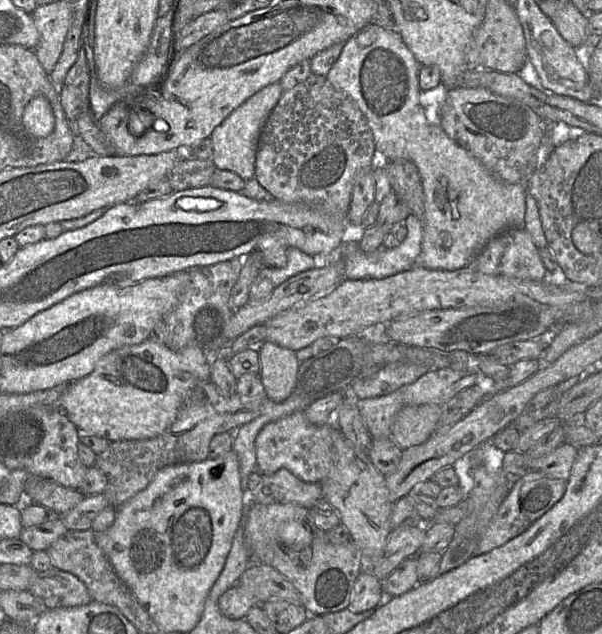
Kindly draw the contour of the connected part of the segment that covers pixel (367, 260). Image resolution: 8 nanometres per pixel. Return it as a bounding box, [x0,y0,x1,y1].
[312,214,422,280]

